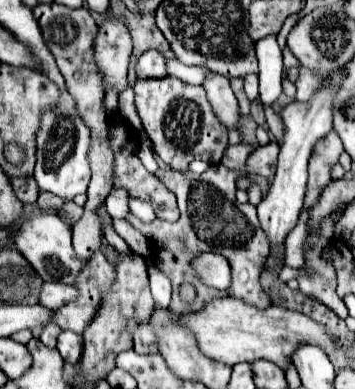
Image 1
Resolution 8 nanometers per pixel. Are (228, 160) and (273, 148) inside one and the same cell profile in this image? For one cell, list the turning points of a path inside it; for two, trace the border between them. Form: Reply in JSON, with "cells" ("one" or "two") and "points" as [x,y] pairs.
{"cells":"two","points":[[242,172],[244,172],[245,163],[247,162],[249,155],[253,151]]}

